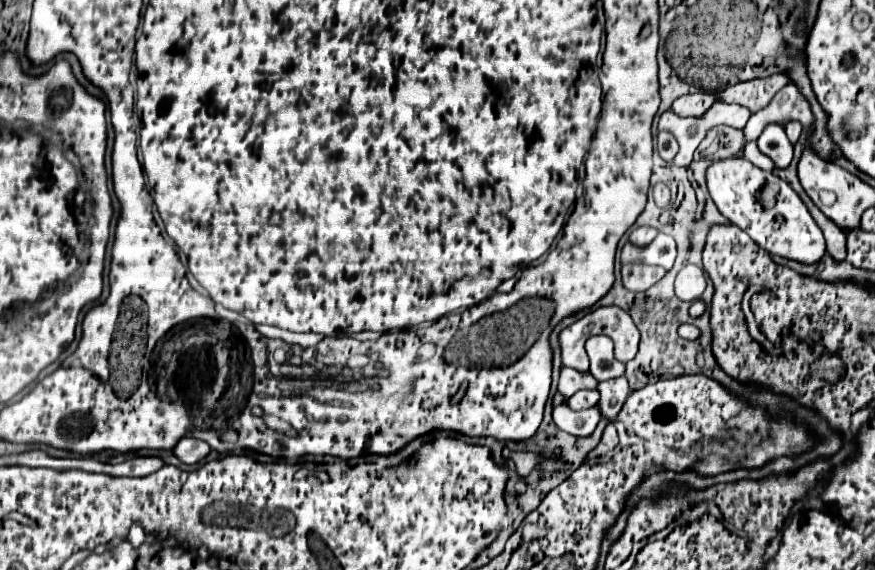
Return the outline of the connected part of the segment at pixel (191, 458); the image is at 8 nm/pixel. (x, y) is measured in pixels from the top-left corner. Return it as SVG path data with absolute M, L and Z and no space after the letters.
M187 437L187 439L181 439L181 443L177 443L177 447L173 449L173 453L187 465L193 465L197 461L201 461L207 453L211 451L211 447L201 441L201 439L193 439L193 437Z

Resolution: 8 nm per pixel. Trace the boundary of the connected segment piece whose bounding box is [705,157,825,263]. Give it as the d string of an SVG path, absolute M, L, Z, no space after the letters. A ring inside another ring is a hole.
M729 157L729 159L713 161L707 167L705 177L707 177L709 195L715 201L721 215L727 217L733 225L741 227L757 245L767 249L771 255L797 259L801 263L815 263L823 257L825 239L821 235L821 229L817 227L805 203L791 189L789 183L785 183L783 179L775 177L769 171L763 171L761 167L753 165L745 157ZM767 181L779 183L779 193L775 195L775 205L771 209L761 207L757 203L757 193Z

